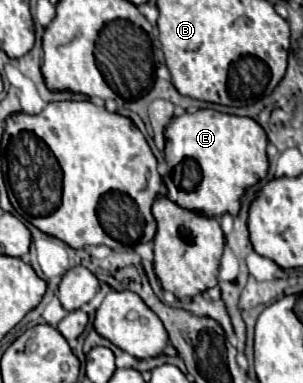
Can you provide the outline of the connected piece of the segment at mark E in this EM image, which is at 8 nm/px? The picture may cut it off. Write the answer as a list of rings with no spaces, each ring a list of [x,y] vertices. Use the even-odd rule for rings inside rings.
[[[213,109],[185,113],[171,121],[165,139],[165,161],[169,161],[169,177],[177,191],[171,201],[187,211],[205,217],[225,213],[235,217],[241,211],[241,197],[247,187],[267,175],[267,135],[249,117],[225,115]]]

